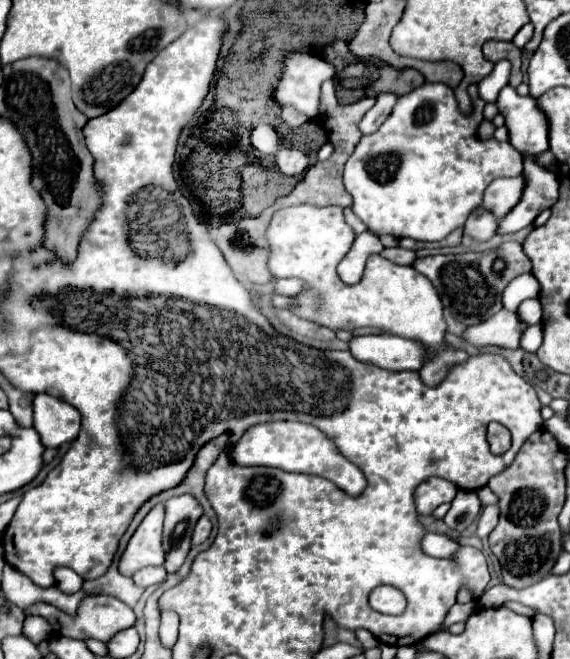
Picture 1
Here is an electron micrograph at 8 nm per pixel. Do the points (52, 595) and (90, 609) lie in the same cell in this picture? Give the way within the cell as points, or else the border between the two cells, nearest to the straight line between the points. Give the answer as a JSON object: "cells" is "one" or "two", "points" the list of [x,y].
{"cells":"two","points":[[31,608],[36,603],[46,602],[56,606],[60,611],[66,612],[66,615],[75,615],[80,603],[86,599],[87,593]]}

